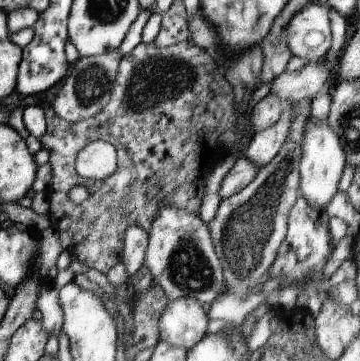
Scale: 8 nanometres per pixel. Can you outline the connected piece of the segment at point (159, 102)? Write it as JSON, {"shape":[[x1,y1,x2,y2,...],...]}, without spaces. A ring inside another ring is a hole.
{"shape":[[189,39,164,48,158,48,154,43,144,44,143,42,140,42,127,55,122,57,121,63,119,63,119,69,117,69,115,87,113,87,111,91,111,97,109,97,107,105,105,105,97,115,94,115,85,121,70,124,69,131,63,133,63,131,61,131,61,117,57,115,53,106,49,107,49,109,44,112,47,121,47,133,41,137,40,143,41,148,49,151,49,155,51,155,49,161,51,163,51,169,53,169,52,180,50,181,51,186,48,190,48,213,50,216,50,225,59,234,62,231,68,231,72,235,70,252,72,257,77,257,77,261,81,261,81,263,85,263,87,267,95,268,101,271,102,274,106,274,111,267,119,263,119,261,122,261,121,253,123,247,125,247,125,231,127,231,127,227,131,227,131,225,139,225,145,233,149,233,151,223,155,221,156,213,163,207,163,205,175,205,177,209,183,209,183,211,189,211,189,213,199,212,201,201,206,193,205,181,207,180,207,177,209,177,211,171,217,167,218,161,228,153,223,145,217,145,216,140,226,131,235,132,237,129,237,122,241,117,241,113,237,111,235,103,233,107,233,103,231,103,231,99,227,99,227,95,217,95,217,93,209,91,208,87,211,87,211,83,213,83,213,89,217,87,217,71,215,71,215,68,217,68,217,64,214,63,212,56],[99,140,111,143,111,145,115,147,118,157,115,173,113,173,111,177,107,177,107,179,101,179,101,181,83,179,77,172,75,173,77,153,86,145,89,145,89,143],[75,185,83,185,83,187,87,187,87,191,89,191,89,197,87,197,83,203,73,203,73,201,69,199,69,191,71,191]]}

